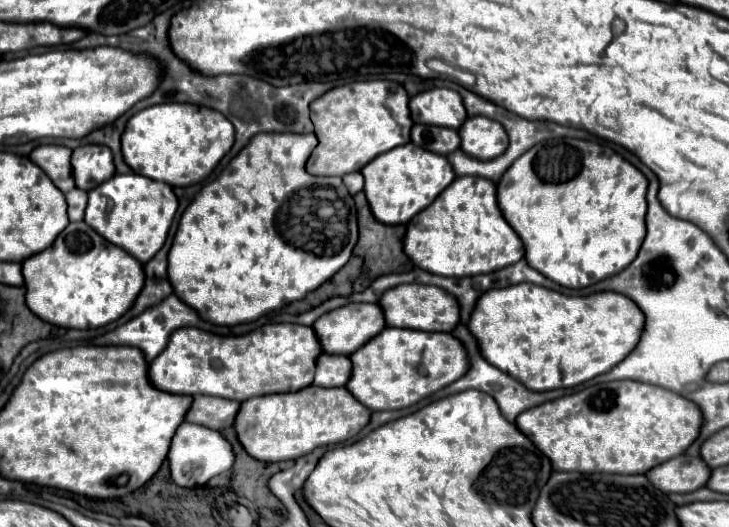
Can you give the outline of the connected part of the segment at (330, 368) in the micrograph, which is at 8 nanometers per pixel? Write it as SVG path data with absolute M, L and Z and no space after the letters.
M327 355L317 359L317 373L313 385L319 387L339 387L351 377L351 359L347 355Z

